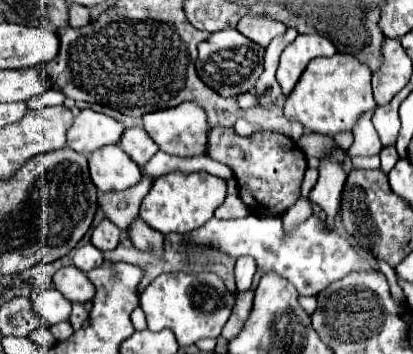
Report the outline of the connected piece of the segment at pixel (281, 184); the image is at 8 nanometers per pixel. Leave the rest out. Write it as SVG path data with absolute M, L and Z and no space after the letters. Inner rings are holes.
M217 126L209 134L207 156L221 164L227 164L233 170L239 184L239 196L251 214L283 214L283 210L287 210L287 206L291 206L291 202L295 202L295 198L299 198L301 194L307 160L299 146L283 134L259 132L245 138L239 136L233 128Z

